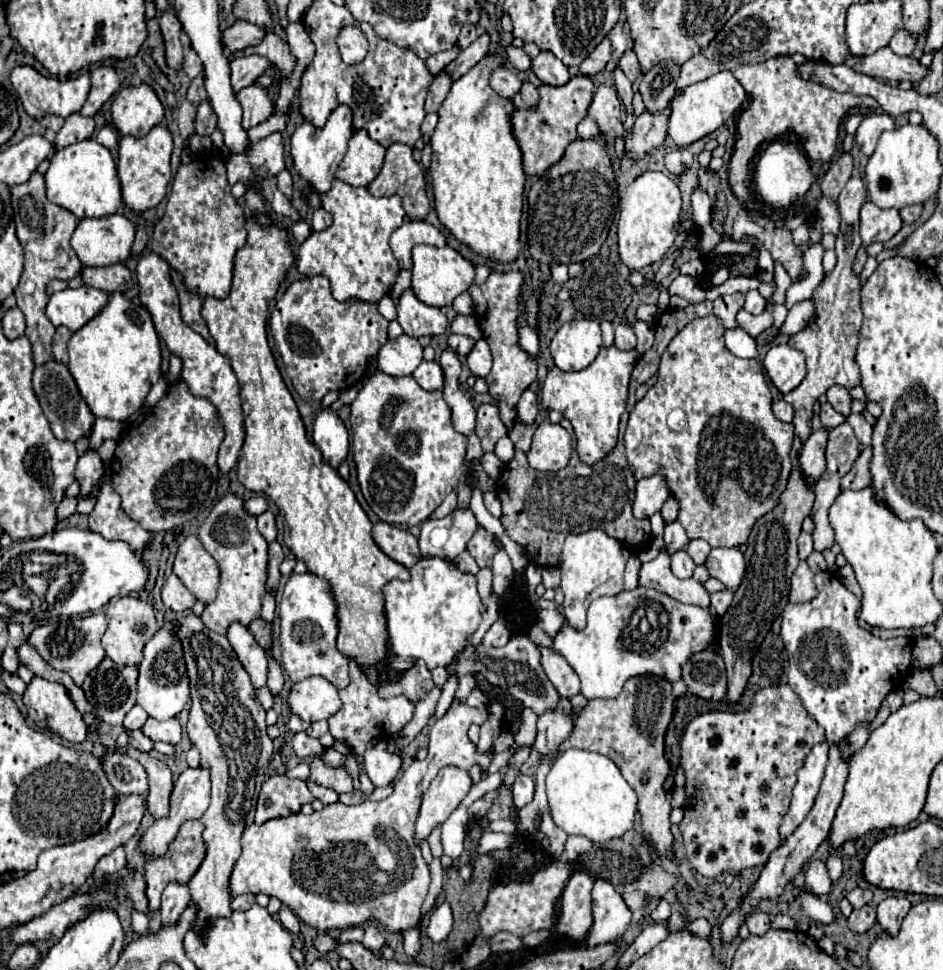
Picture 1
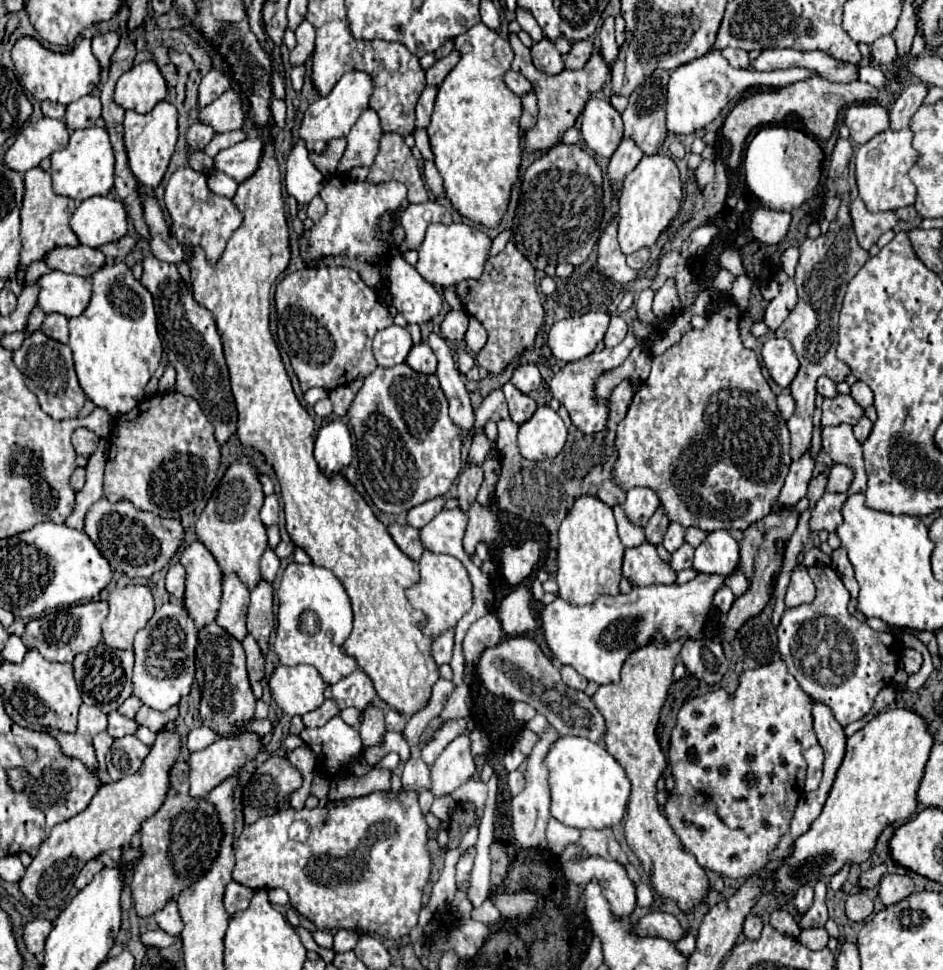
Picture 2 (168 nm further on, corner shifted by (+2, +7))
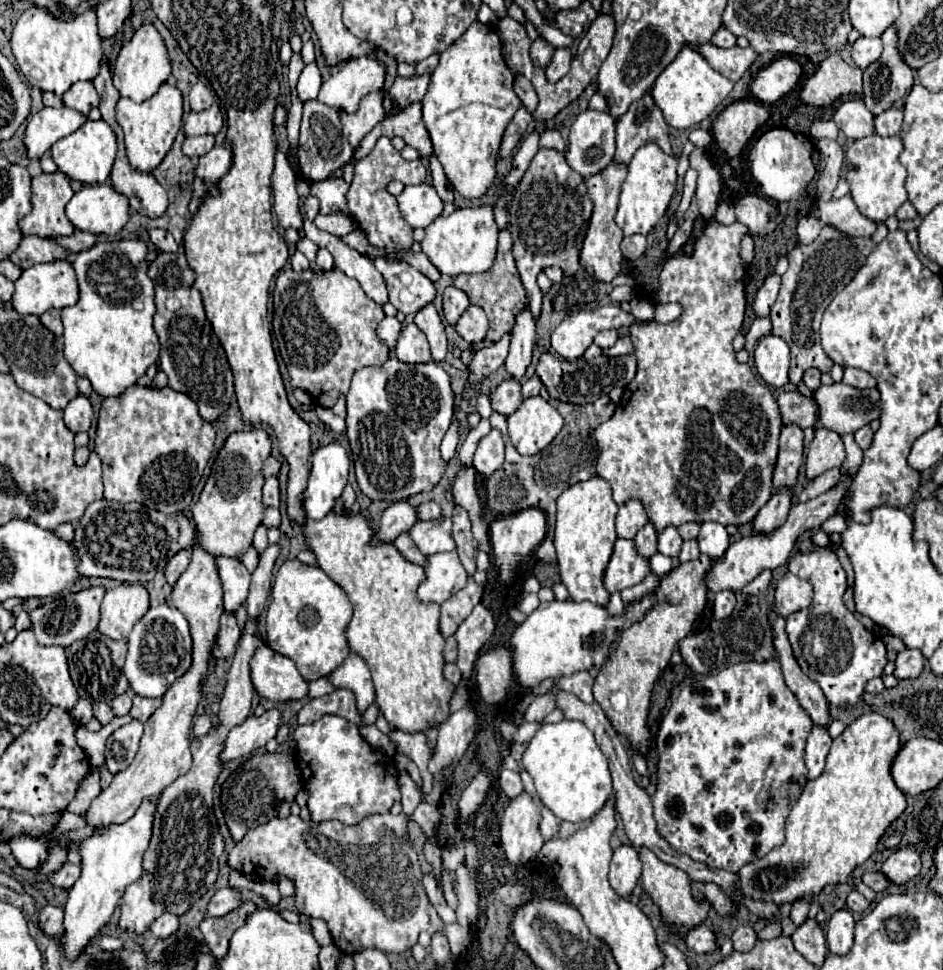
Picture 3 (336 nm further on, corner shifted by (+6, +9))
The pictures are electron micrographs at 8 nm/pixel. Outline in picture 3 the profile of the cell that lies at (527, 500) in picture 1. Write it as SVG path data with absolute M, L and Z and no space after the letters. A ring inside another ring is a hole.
M602 396L596 402L582 404L582 406L554 402L554 400L550 400L550 404L556 406L556 410L564 416L564 428L552 440L552 444L536 456L520 456L516 452L516 448L512 446L512 442L508 440L506 418L498 412L492 412L490 424L492 424L492 428L500 430L502 436L504 436L506 460L504 460L504 466L486 480L486 500L488 500L488 506L494 514L506 516L506 514L516 514L524 508L540 508L544 512L544 516L546 516L546 538L536 548L536 556L540 560L546 560L546 562L556 560L556 550L554 550L554 542L552 542L554 540L556 498L568 486L572 486L576 482L582 482L582 480L590 480L592 476L596 476L598 448L596 448L596 440L594 440L592 432L596 430L598 424L610 420L614 410L616 410L616 404L610 400L610 396Z

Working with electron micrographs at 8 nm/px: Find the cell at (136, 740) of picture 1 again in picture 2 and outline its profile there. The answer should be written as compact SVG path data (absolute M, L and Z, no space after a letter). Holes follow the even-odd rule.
M108 712L108 734L112 738L122 738L122 736L128 736L128 734L134 734L136 732L136 720L132 718L124 718L122 714L118 712Z

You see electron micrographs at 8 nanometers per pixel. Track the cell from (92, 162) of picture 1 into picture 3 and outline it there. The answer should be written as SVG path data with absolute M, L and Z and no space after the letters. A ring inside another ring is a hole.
M86 120L86 124L82 124L76 132L58 140L50 148L50 152L58 170L70 180L76 180L82 184L104 184L110 176L110 170L116 158L116 136L104 120L98 120L98 122Z

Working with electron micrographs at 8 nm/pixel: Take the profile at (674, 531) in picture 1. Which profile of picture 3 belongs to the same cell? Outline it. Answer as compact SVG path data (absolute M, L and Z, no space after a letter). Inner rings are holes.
M668 526L664 528L660 534L658 534L658 552L664 554L664 556L670 556L676 560L678 552L680 552L680 546L682 546L682 538L678 534L678 528L674 526Z

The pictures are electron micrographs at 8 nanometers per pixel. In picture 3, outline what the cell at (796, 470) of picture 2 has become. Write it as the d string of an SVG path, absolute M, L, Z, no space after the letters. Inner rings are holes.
M780 488L780 492L774 492L768 504L758 512L754 520L754 532L772 532L774 528L782 526L788 510L792 506L792 490L790 488Z

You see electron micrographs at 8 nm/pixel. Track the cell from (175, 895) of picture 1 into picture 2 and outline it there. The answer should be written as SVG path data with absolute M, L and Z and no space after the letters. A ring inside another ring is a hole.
M168 902L168 906L164 906L162 910L158 910L154 914L158 926L170 934L170 936L178 936L180 930L182 930L182 918L180 918L180 912L178 912L178 904L176 902Z

